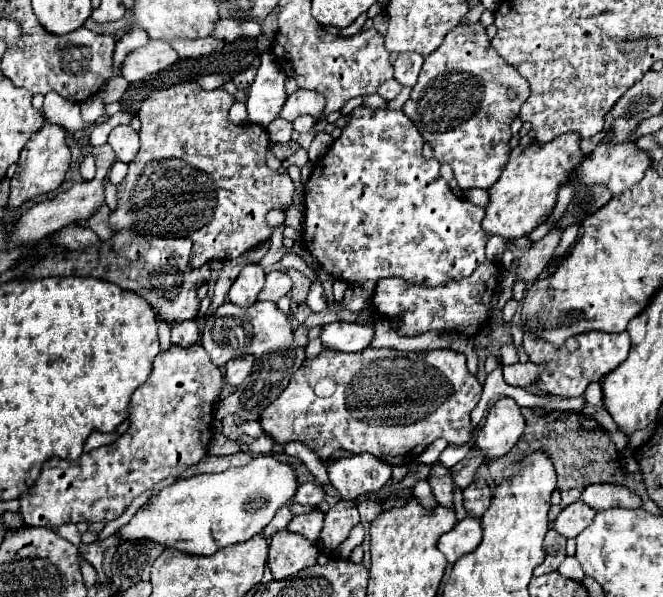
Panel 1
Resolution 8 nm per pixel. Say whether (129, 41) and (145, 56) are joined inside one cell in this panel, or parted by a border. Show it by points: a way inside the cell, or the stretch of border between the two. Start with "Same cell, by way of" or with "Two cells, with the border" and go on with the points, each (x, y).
Two cells, with the border (122, 76), (122, 65), (125, 58), (137, 48), (147, 44), (150, 39)

